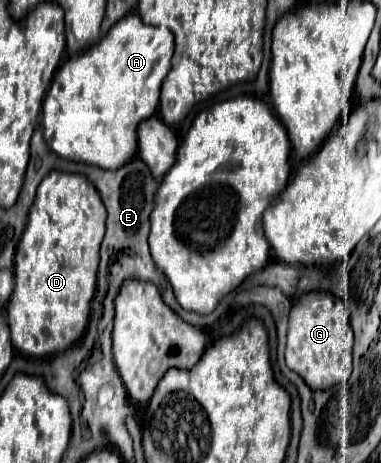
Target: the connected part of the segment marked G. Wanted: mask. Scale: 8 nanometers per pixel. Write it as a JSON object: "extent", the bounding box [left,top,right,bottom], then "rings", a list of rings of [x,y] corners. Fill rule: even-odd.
{"extent":[286,293,354,391],"rings":[[[308,293],[294,303],[290,313],[286,365],[296,371],[312,391],[346,385],[352,373],[352,341],[354,333],[344,301],[332,297],[330,293]]]}

